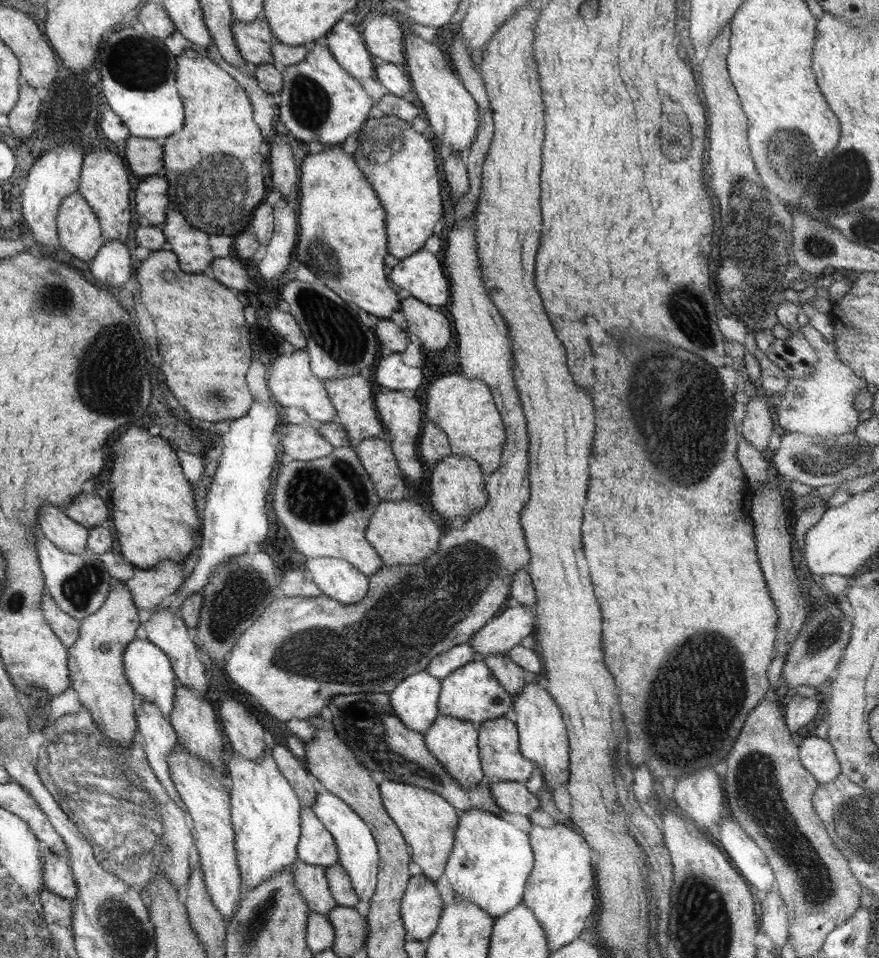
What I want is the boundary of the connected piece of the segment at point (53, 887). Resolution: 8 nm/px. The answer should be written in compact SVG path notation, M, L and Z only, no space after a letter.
M56 852L44 856L44 888L62 898L73 900L77 897L78 886L73 878L70 857L61 856Z

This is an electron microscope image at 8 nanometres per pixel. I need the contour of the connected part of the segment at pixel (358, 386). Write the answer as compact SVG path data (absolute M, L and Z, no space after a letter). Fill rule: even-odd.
M358 373L354 376L346 376L344 378L330 378L323 381L326 392L336 409L336 416L332 422L344 427L349 440L349 446L354 449L362 440L370 437L377 437L384 428L382 422L379 421L373 396L376 389L371 385L370 375L368 373Z

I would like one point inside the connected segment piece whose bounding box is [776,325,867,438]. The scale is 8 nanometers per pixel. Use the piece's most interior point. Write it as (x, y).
(820, 404)

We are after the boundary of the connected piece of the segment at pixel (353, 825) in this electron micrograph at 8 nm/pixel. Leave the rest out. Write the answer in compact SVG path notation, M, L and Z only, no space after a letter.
M316 783L317 798L314 800L314 806L311 810L322 821L324 828L334 838L338 848L338 860L340 866L349 874L354 892L358 897L358 906L355 910L366 917L368 908L370 909L371 898L374 896L377 885L377 874L379 871L379 852L376 840L370 831L369 826L351 810L342 799L328 793L319 783Z

